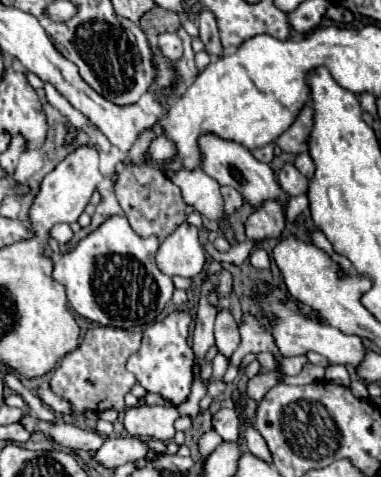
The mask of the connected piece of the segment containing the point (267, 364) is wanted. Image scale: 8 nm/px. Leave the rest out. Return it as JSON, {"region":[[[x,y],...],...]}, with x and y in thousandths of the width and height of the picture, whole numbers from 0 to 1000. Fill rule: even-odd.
{"region":[[[680,738],[680,742],[675,742],[675,755],[680,755],[680,763],[685,763],[680,780],[690,780],[690,784],[732,771],[732,755],[727,755],[711,738]]]}

